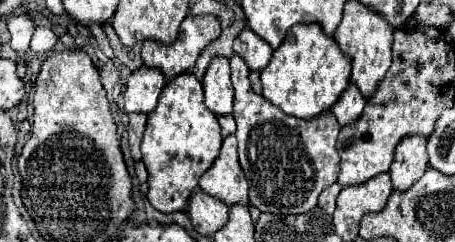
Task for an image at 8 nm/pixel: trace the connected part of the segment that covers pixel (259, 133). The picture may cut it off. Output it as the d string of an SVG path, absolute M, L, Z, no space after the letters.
M231 60L231 82L235 90L233 116L237 120L239 162L249 182L251 206L271 214L301 214L317 206L319 194L337 180L339 124L333 114L317 116L317 120L297 120L285 116L255 94L249 84L249 68L243 60Z

